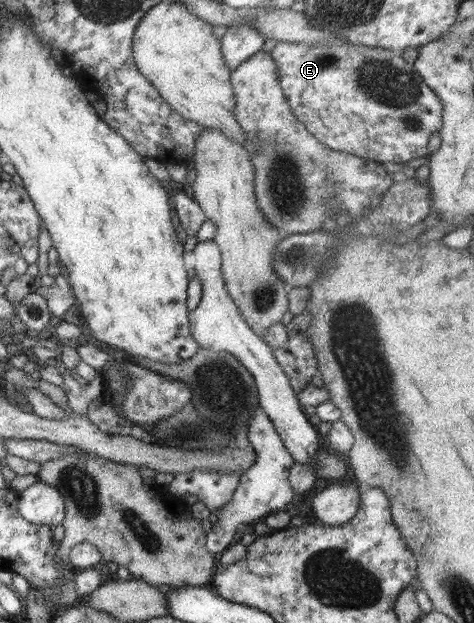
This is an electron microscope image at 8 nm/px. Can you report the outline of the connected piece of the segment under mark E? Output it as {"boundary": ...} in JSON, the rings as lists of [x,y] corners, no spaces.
{"boundary":[[[278,42],[270,53],[279,71],[287,104],[324,146],[370,161],[400,165],[429,155],[429,138],[442,127],[443,103],[402,56],[379,47],[361,52],[355,45],[349,44],[307,46],[292,42]]]}

